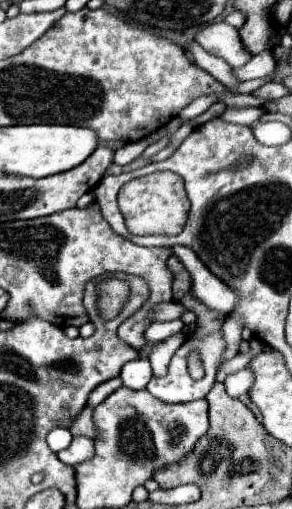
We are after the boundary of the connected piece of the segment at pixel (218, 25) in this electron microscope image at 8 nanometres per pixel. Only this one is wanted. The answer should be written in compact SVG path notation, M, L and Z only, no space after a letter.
M224 21L208 23L196 33L194 39L208 53L222 57L230 67L242 67L250 59L250 55L246 55L246 49L238 37L238 31Z

